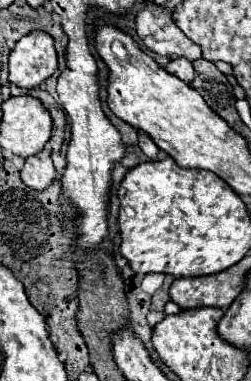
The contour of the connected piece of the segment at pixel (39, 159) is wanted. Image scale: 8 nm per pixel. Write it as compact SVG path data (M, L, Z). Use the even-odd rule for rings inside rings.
M41 150L37 156L25 158L21 180L33 190L45 190L55 180L55 166L49 150Z

